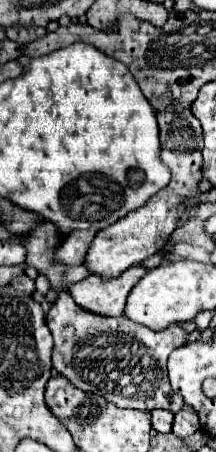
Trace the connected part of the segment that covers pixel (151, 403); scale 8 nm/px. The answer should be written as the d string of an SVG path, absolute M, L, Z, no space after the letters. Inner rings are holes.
M60 292L58 300L52 304L48 316L46 316L48 328L54 336L54 352L52 352L52 368L70 380L76 388L84 392L92 392L98 396L104 396L108 402L116 404L118 408L132 408L150 412L154 408L166 408L170 412L178 412L184 404L184 400L178 394L172 394L168 372L166 372L166 360L174 348L180 348L186 344L188 334L178 326L172 324L162 332L152 332L150 328L136 324L124 316L110 318L110 316L98 316L92 312L86 312L74 304L74 300L68 296L68 292Z

